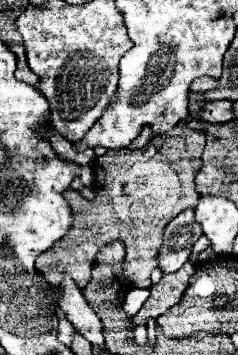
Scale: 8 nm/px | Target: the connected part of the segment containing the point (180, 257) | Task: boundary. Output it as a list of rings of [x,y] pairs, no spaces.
[[[184,209],[164,229],[164,243],[158,255],[158,267],[166,273],[178,271],[190,259],[192,247],[200,235],[202,229],[200,225],[196,225],[194,209]]]

